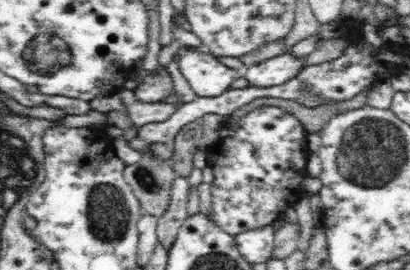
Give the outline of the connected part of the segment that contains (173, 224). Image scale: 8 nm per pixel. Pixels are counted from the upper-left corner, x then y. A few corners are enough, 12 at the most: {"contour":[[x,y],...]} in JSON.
{"contour":[[176,177],[167,211],[155,227],[158,243],[169,251],[188,216],[191,186]]}

